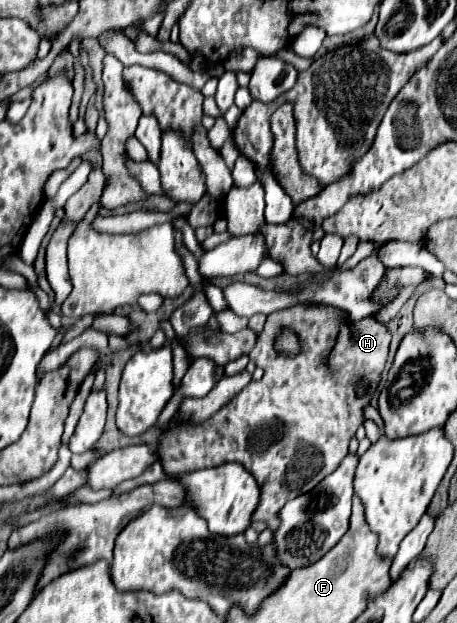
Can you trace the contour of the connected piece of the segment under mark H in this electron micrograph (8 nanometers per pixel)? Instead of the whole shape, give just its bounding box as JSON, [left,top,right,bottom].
[158,307,390,531]

